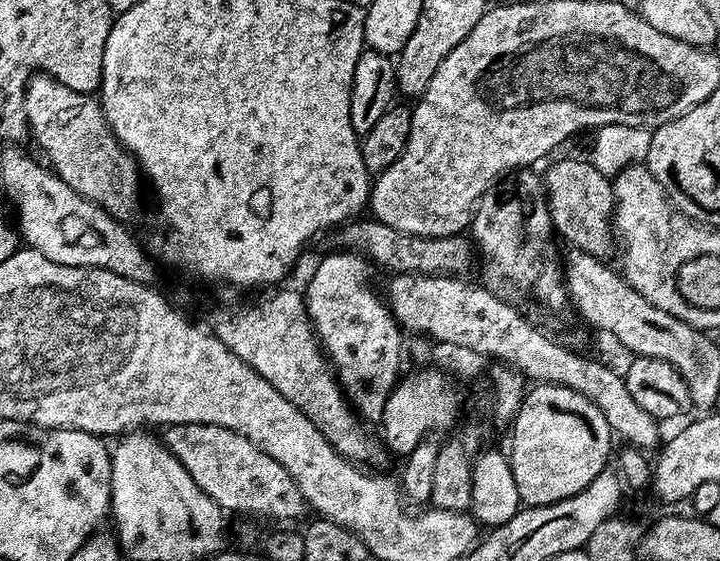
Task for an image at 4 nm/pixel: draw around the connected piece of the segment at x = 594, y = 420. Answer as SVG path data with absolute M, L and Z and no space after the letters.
M536 384L524 393L524 400L511 421L512 452L510 463L514 474L514 486L518 486L521 505L537 508L554 502L562 502L590 486L600 472L609 467L608 455L612 452L614 433L602 418L602 410L590 398L582 398L578 390L570 390L557 384Z

